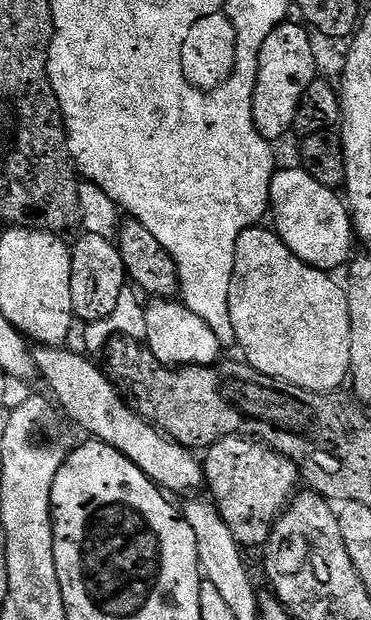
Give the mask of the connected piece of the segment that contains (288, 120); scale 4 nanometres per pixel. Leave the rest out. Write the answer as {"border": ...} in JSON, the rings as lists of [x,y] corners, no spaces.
{"border":[[[286,22],[279,25],[271,34],[267,34],[267,42],[263,42],[263,50],[259,50],[257,63],[257,81],[253,91],[253,121],[259,134],[270,142],[277,142],[280,136],[290,135],[293,132],[295,114],[299,110],[299,102],[303,98],[303,90],[311,86],[313,80],[318,79],[317,56],[313,53],[313,40],[310,29],[304,23]]]}

